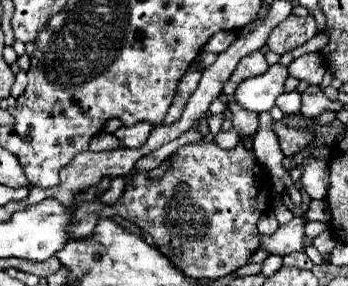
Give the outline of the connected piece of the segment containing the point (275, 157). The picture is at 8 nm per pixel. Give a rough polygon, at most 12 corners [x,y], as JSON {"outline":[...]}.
{"outline":[[260,113],[254,155],[268,175],[284,181],[296,207],[302,193],[282,167],[284,155],[272,131],[272,115]]}

